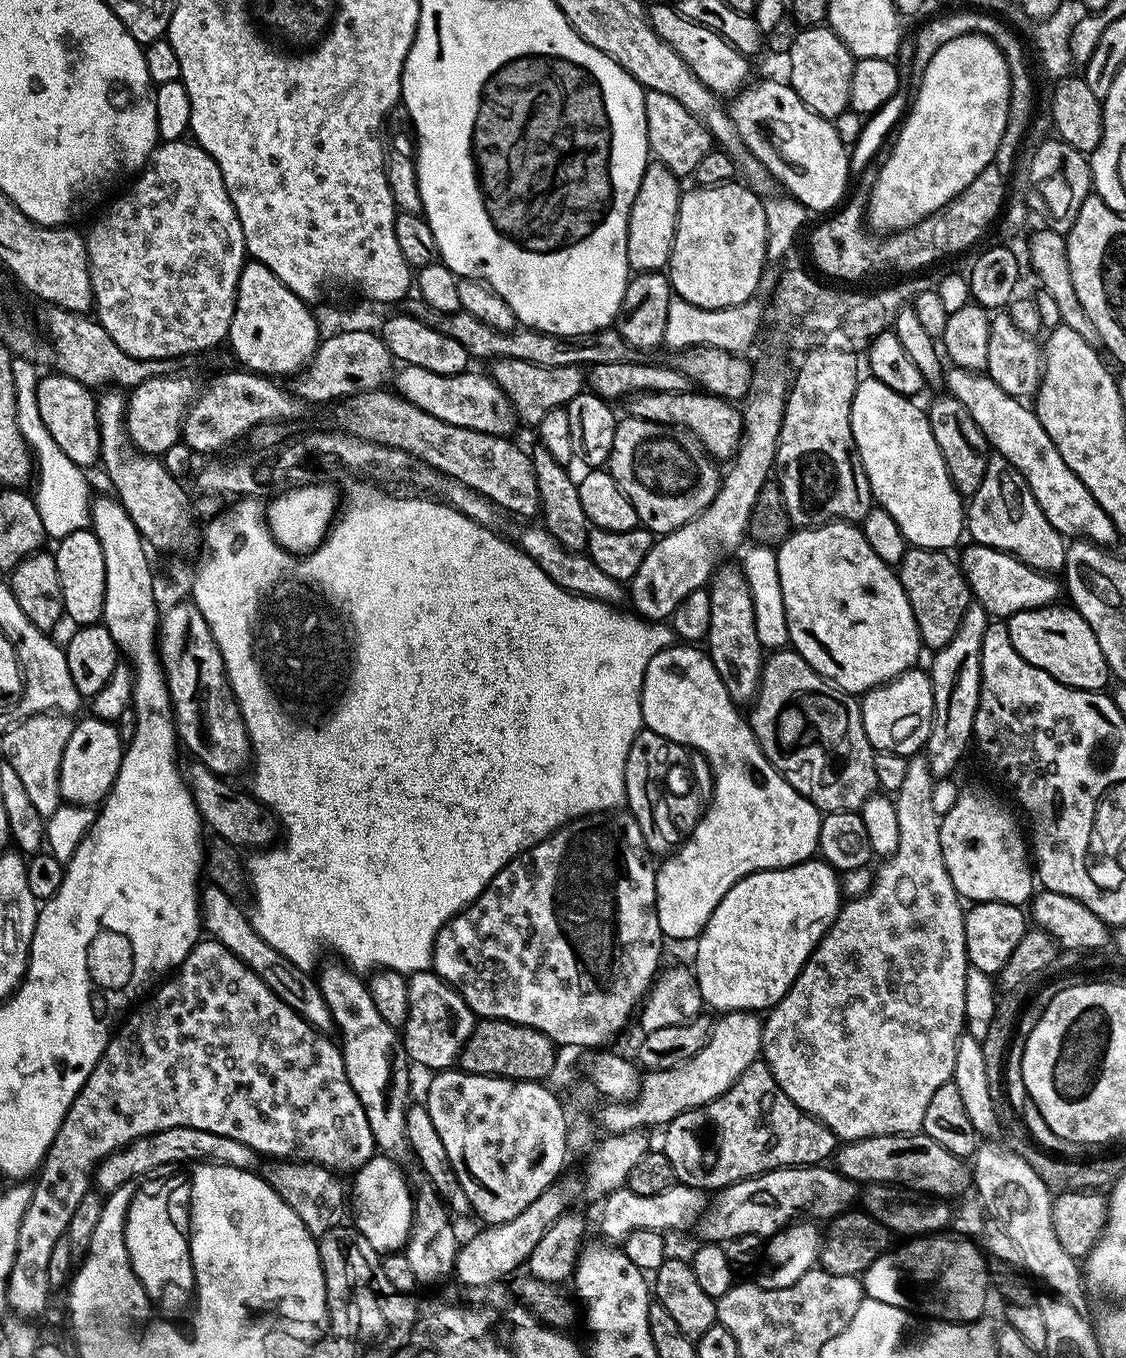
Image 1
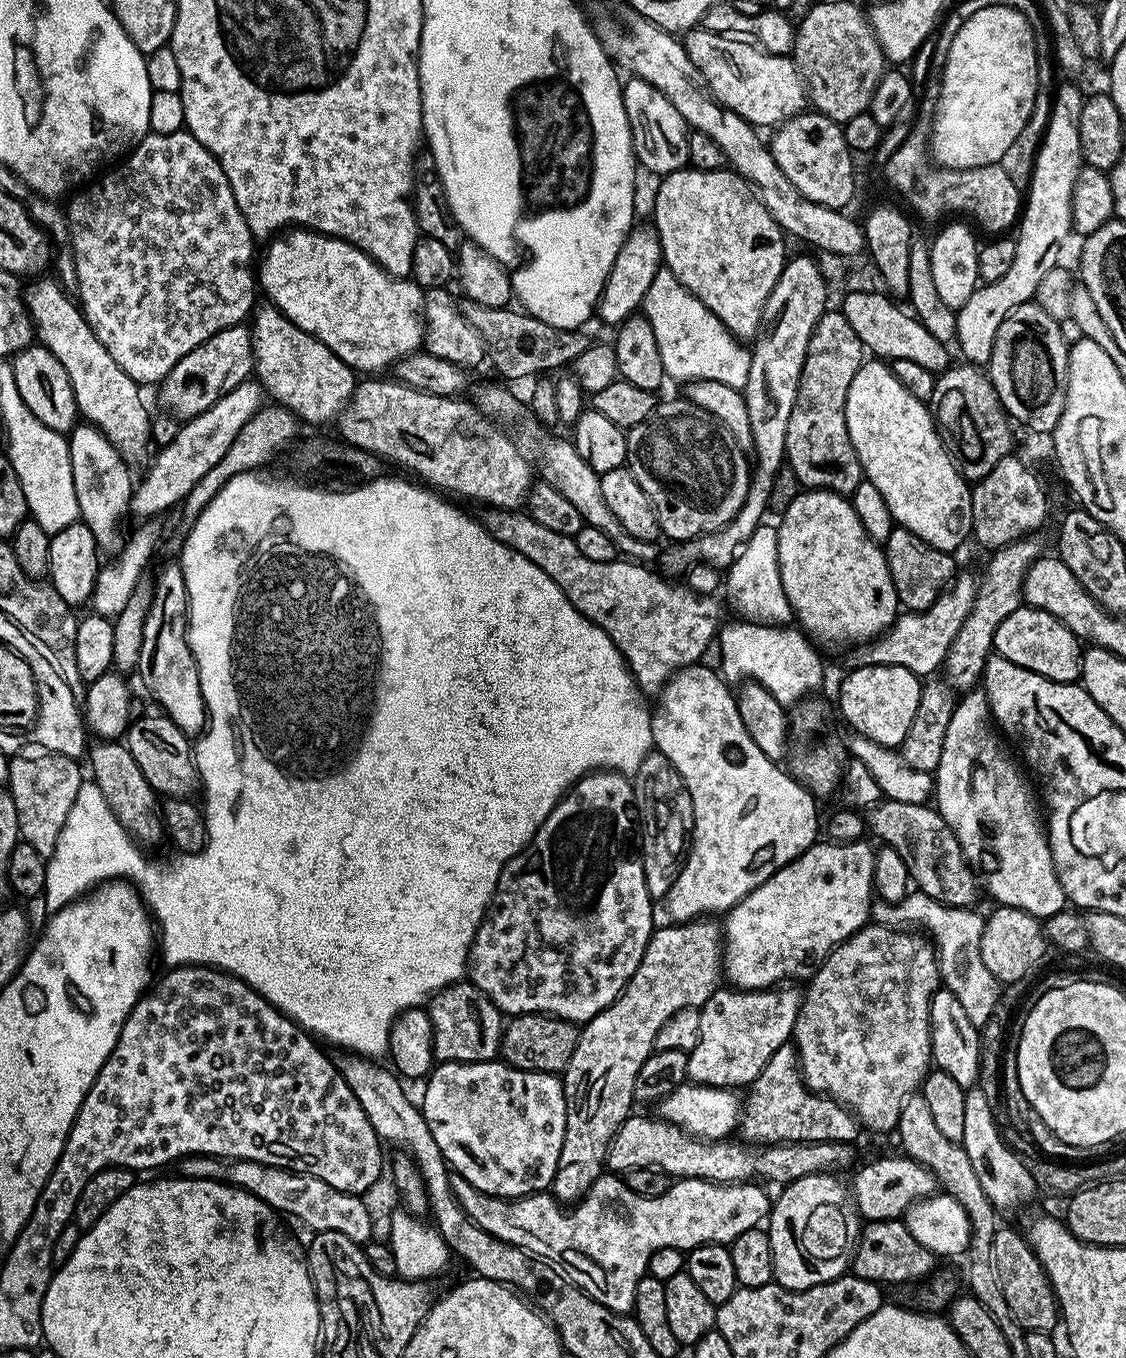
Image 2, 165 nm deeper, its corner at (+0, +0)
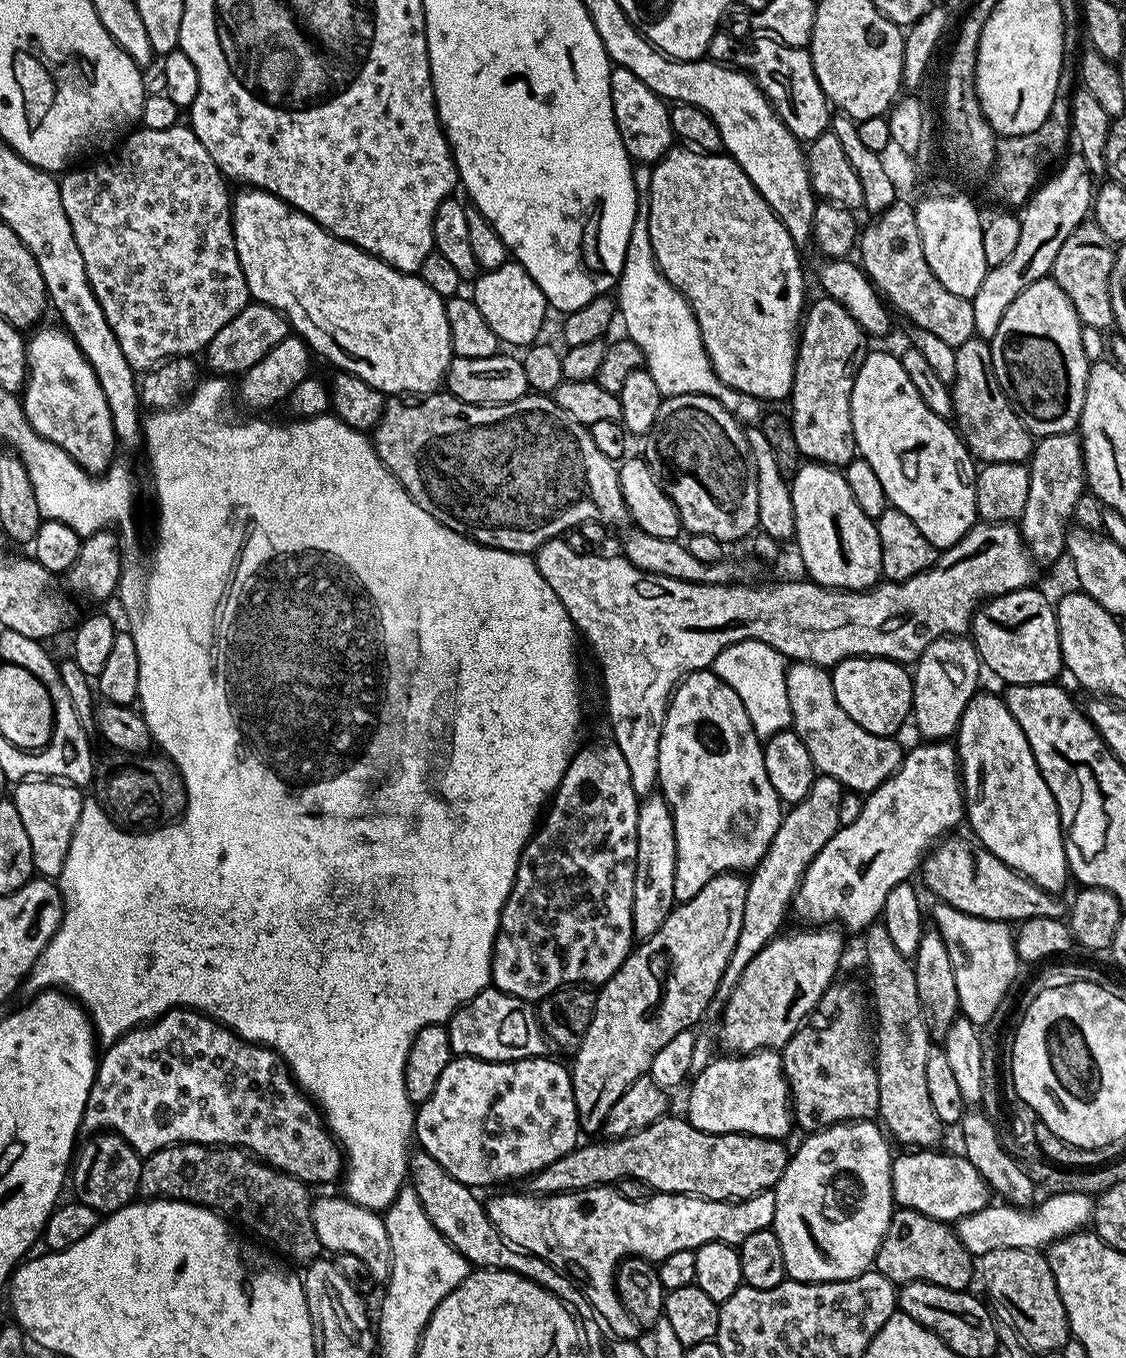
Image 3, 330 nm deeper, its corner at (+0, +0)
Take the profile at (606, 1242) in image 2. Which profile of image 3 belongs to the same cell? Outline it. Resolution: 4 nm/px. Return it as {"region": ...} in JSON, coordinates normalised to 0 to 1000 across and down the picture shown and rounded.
{"region":[[[544,873],[518,875],[515,878],[500,878],[495,881],[464,880],[451,878],[448,881],[435,881],[432,884],[433,899],[453,915],[471,920],[471,923],[485,926],[498,937],[504,937],[517,949],[519,955],[536,973],[536,976],[553,987],[565,987],[570,979],[554,964],[551,954],[547,951],[547,933],[552,928],[569,925],[572,928],[585,929],[602,920],[617,920],[631,913],[641,913],[645,916],[655,918],[663,911],[670,909],[670,906],[686,904],[689,890],[689,878],[686,876],[670,879],[665,884],[653,885],[627,884],[623,881],[610,879],[583,879],[577,884],[560,885],[552,882],[552,879]]]}

